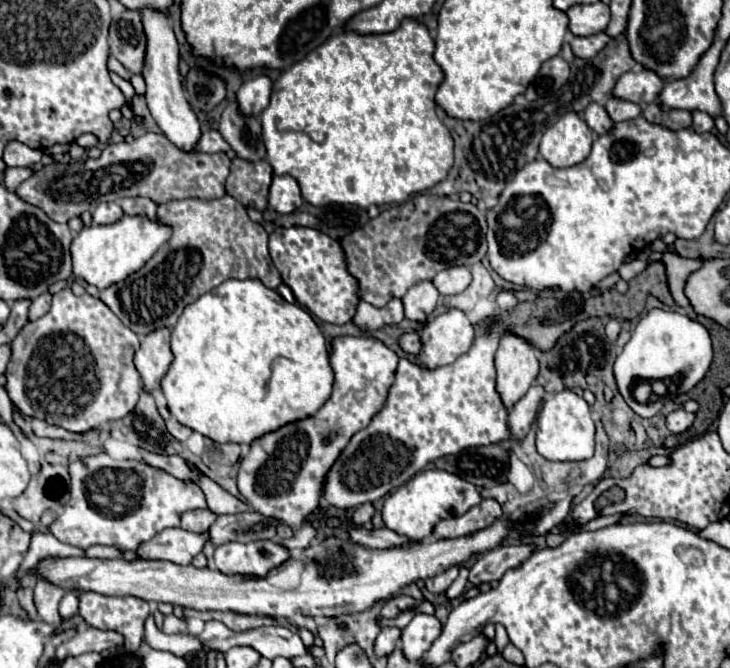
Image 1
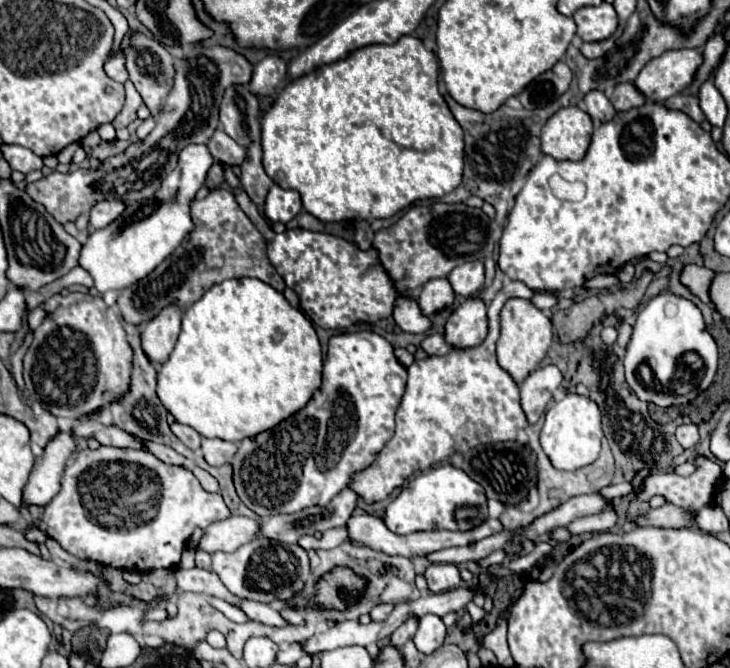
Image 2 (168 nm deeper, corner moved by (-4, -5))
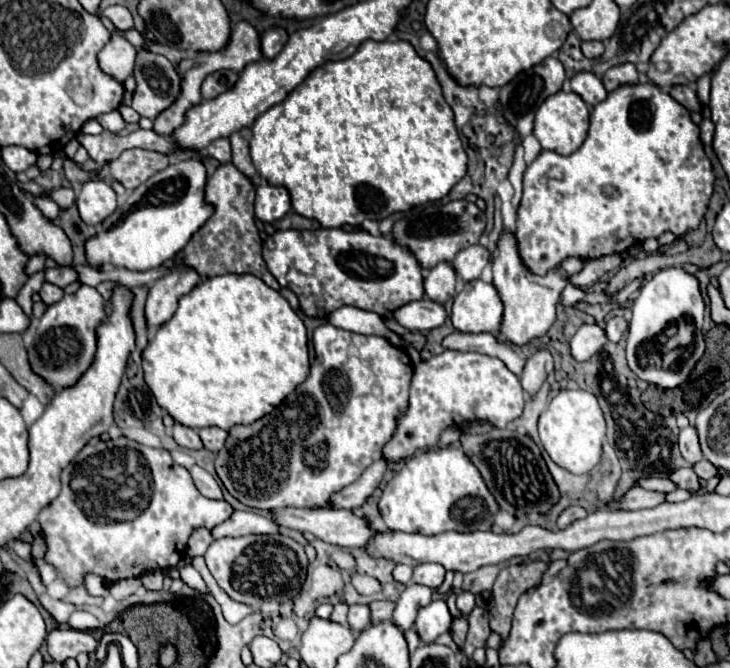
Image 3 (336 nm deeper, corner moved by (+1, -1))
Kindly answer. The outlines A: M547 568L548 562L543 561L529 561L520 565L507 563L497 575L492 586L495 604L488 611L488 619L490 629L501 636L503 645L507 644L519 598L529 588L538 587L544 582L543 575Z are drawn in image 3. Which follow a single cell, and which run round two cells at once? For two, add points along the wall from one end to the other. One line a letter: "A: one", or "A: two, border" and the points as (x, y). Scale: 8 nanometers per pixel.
A: one

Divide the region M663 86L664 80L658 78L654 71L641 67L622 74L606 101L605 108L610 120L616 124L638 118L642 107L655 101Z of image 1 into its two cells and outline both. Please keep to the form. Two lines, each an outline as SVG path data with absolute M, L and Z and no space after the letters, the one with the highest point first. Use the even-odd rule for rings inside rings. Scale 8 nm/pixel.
M639 67L638 70L622 74L616 80L611 94L615 98L645 107L657 99L663 86L664 80L658 78L654 71L647 71Z
M612 94L608 95L605 108L614 124L632 121L632 119L641 116L642 113L642 107L638 106L637 103L623 101L623 99L615 98Z

